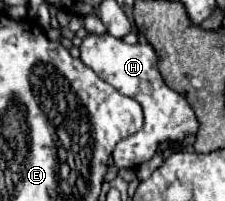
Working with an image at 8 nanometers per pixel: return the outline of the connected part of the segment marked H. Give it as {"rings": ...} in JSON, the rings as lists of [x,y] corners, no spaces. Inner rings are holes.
{"rings":[[[87,34],[81,44],[81,60],[85,66],[89,66],[101,80],[117,88],[121,94],[135,98],[145,114],[145,124],[143,128],[133,134],[123,138],[115,150],[113,150],[113,162],[117,168],[137,168],[143,162],[151,160],[157,148],[165,142],[179,144],[183,142],[189,134],[197,134],[199,122],[189,106],[189,102],[175,90],[171,90],[159,70],[157,70],[157,54],[151,48],[151,44],[135,44],[129,46],[119,38],[113,38],[111,34]]]}

